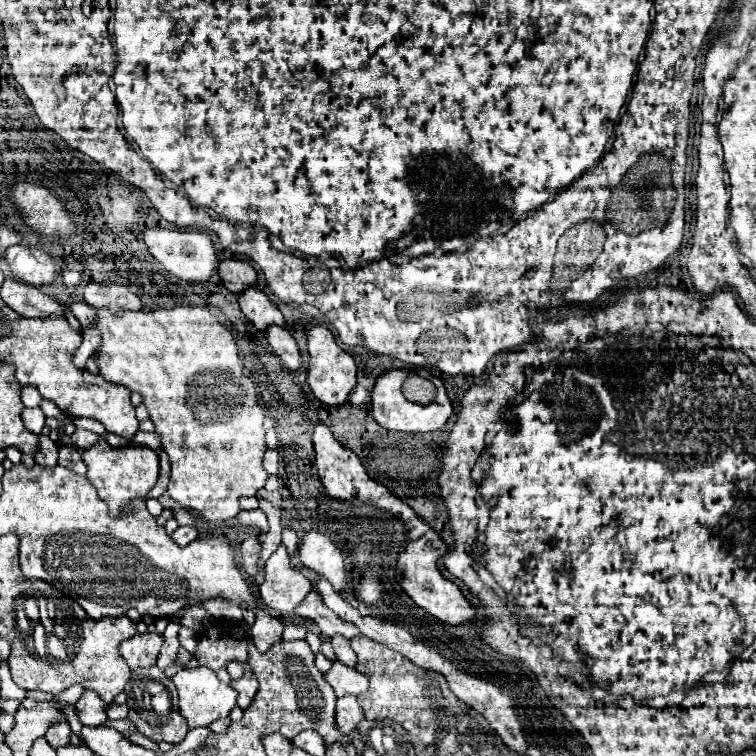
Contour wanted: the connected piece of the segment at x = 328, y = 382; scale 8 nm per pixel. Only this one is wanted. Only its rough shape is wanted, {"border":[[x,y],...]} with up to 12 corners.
{"border":[[326,326],[310,328],[308,384],[328,406],[356,388],[354,358]]}

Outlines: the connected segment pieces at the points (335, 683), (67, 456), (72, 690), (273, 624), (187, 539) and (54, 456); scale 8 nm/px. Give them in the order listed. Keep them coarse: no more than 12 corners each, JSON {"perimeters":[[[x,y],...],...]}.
{"perimeters":[[[340,662],[324,674],[336,696],[362,694],[368,676]],[[68,444],[60,446],[60,466],[86,474],[82,454]],[[81,685],[63,691],[58,700],[75,704],[85,691]],[[258,610],[250,638],[266,652],[282,638],[280,618]],[[180,526],[174,534],[180,546],[190,544],[198,538],[194,526]],[[48,436],[34,460],[40,466],[56,466],[58,446]]]}

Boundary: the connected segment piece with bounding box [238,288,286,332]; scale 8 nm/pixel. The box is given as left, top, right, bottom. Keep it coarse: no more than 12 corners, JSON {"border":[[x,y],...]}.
{"border":[[258,288],[244,290],[238,304],[260,330],[286,326],[282,312]]}

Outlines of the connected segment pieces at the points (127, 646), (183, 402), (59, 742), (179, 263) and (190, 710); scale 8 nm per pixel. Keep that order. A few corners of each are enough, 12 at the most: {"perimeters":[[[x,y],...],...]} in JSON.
{"perimeters":[[[136,634],[120,644],[130,670],[156,664],[162,634]],[[192,306],[98,308],[100,374],[138,392],[170,498],[210,522],[256,494],[264,410]],[[52,722],[48,742],[54,748],[70,742],[70,724]],[[152,228],[148,252],[176,278],[206,282],[218,272],[212,238]],[[204,666],[172,676],[188,728],[228,718],[236,690]]]}

